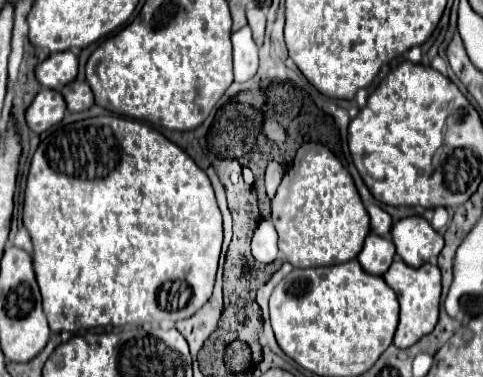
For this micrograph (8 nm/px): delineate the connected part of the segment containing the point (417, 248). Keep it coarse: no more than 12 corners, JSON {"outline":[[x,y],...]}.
{"outline":[[424,217],[394,223],[396,253],[410,267],[438,257],[444,237]]}

